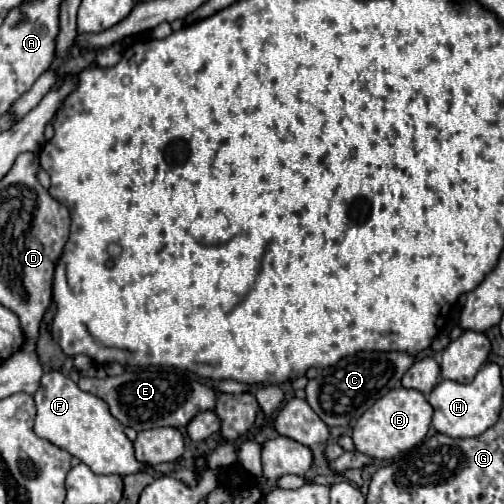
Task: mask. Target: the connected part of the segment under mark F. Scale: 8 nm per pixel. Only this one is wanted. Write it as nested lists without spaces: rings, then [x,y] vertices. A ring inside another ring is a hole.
[[[49,371],[43,375],[39,391],[35,393],[37,417],[35,433],[53,445],[69,451],[73,457],[89,465],[99,475],[131,475],[145,469],[133,455],[133,443],[123,433],[121,423],[107,411],[103,399],[81,391],[77,383],[65,377],[61,371]]]

